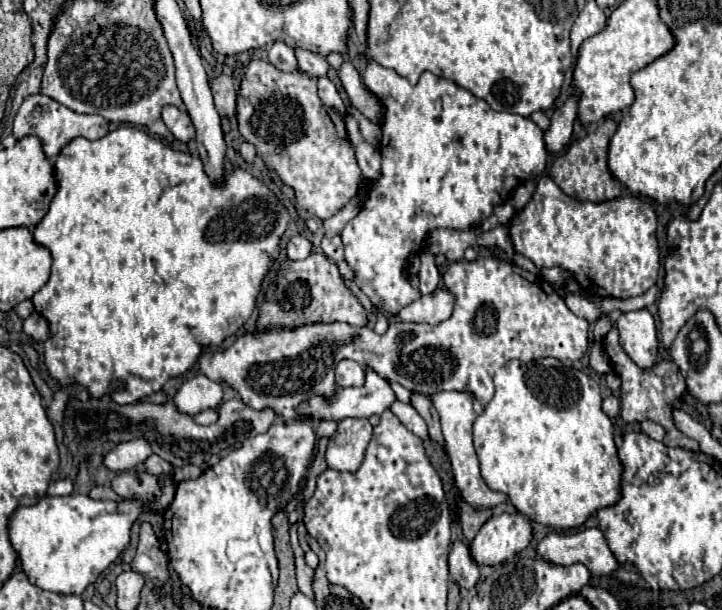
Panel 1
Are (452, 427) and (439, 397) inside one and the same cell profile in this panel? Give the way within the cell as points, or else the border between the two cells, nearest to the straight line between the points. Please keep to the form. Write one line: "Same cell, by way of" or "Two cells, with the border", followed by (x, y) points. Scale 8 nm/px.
Same cell, by way of (447, 412)

